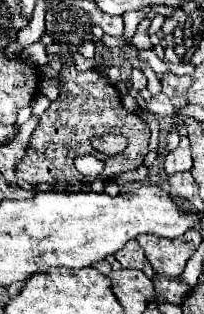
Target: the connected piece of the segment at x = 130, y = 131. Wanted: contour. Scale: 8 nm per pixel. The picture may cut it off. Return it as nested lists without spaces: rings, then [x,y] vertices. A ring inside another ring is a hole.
[[[52,44],[48,46],[48,54],[68,56],[68,63],[56,77],[60,84],[60,96],[48,106],[48,110],[42,114],[38,122],[38,128],[32,132],[26,156],[16,164],[16,176],[32,184],[80,180],[82,176],[74,168],[74,158],[80,154],[94,154],[88,138],[96,134],[102,136],[102,132],[124,134],[128,140],[128,148],[114,158],[108,158],[106,154],[100,152],[96,154],[96,158],[104,162],[104,172],[100,174],[100,178],[112,180],[116,174],[122,174],[126,170],[136,170],[144,162],[144,156],[148,154],[148,140],[150,140],[148,124],[122,108],[118,90],[106,82],[104,74],[100,74],[95,69],[76,72],[72,54],[64,46]]]

